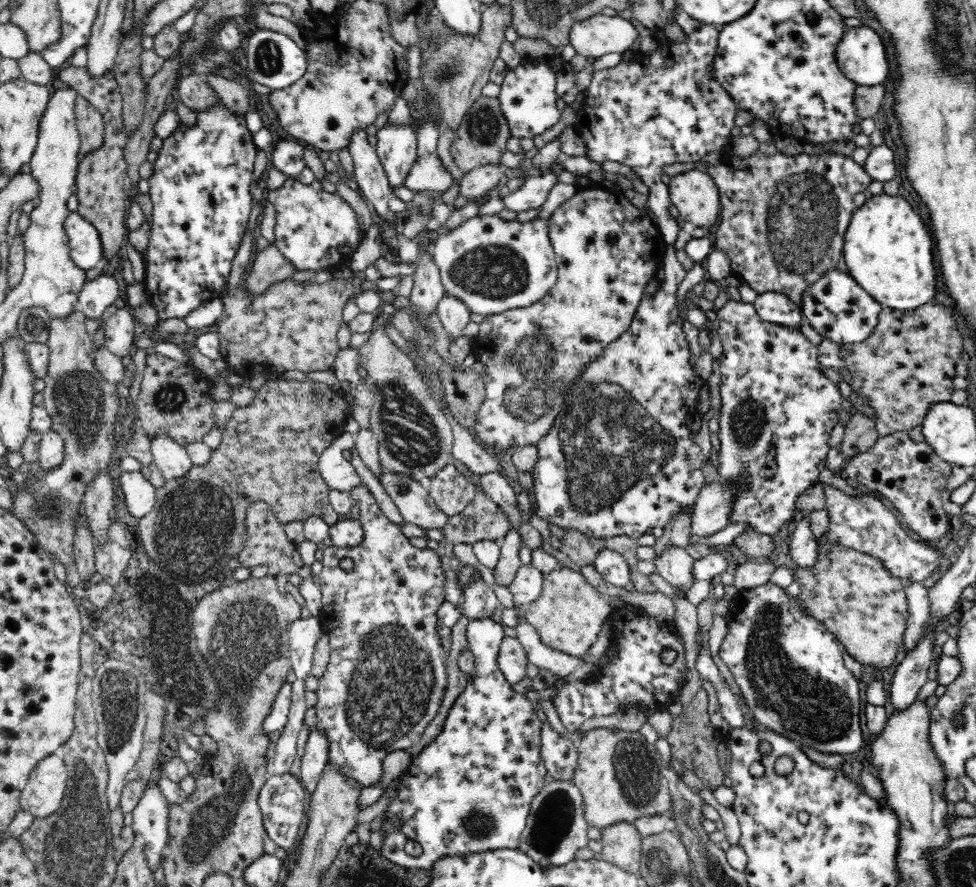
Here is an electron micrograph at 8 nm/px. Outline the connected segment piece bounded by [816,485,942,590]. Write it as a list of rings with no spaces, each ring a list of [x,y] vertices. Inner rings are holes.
[[[824,485],[824,492],[824,509],[829,516],[828,531],[823,536],[823,542],[818,543],[816,561],[827,557],[834,546],[862,552],[880,559],[882,567],[886,568],[892,577],[900,579],[904,590],[912,583],[920,583],[936,570],[942,552],[908,536],[907,530],[902,528],[896,516],[880,499],[860,488],[857,488],[856,494],[848,495],[832,486]]]

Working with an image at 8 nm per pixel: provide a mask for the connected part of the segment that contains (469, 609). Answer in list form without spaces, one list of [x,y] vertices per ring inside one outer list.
[[[483,579],[470,583],[463,590],[463,597],[464,602],[460,607],[468,622],[490,619],[498,606],[496,594]]]

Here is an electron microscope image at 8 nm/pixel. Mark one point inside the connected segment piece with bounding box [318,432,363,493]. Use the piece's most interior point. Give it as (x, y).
(338, 473)

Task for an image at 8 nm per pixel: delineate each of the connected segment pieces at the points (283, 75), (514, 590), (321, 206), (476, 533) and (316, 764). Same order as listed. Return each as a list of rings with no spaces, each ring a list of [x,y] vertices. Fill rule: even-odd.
[[[273,30],[254,31],[248,40],[248,48],[243,53],[245,73],[248,77],[272,91],[292,86],[306,74],[308,60],[304,52],[290,37]]]
[[[521,564],[514,580],[508,586],[514,600],[525,606],[534,602],[540,596],[542,578],[543,573],[536,570],[531,564]]]
[[[290,177],[281,188],[268,191],[267,200],[276,210],[271,243],[297,272],[342,270],[365,238],[366,232],[360,228],[356,212],[340,193],[324,190],[320,181],[315,178],[312,183],[304,184],[299,178]]]
[[[467,466],[466,471],[474,484],[474,498],[462,512],[448,517],[448,522],[442,524],[442,542],[455,547],[458,544],[472,545],[478,540],[502,540],[510,530],[504,511],[483,491],[480,475],[471,472]]]
[[[322,731],[311,732],[307,738],[306,749],[300,764],[300,779],[302,787],[310,794],[316,792],[320,778],[328,766],[328,741]]]

